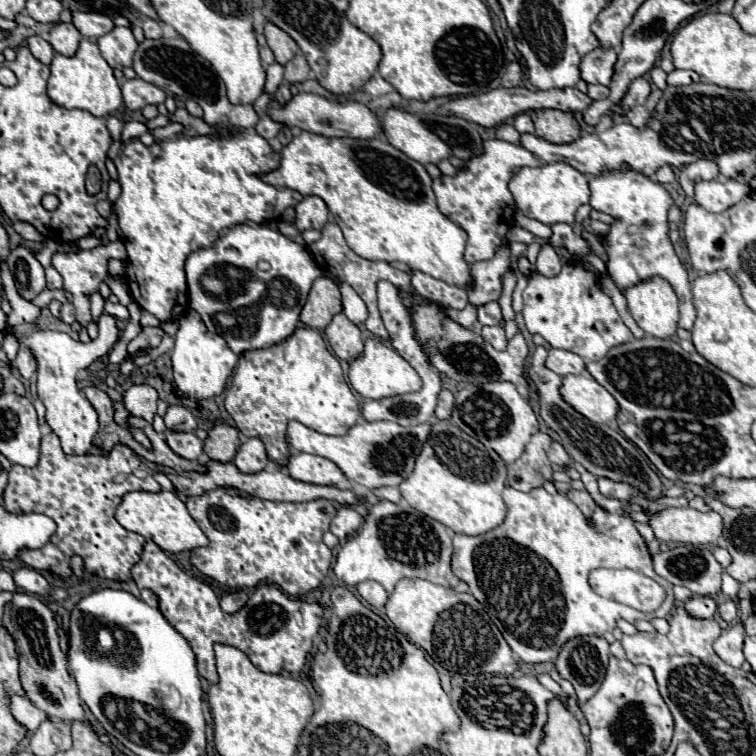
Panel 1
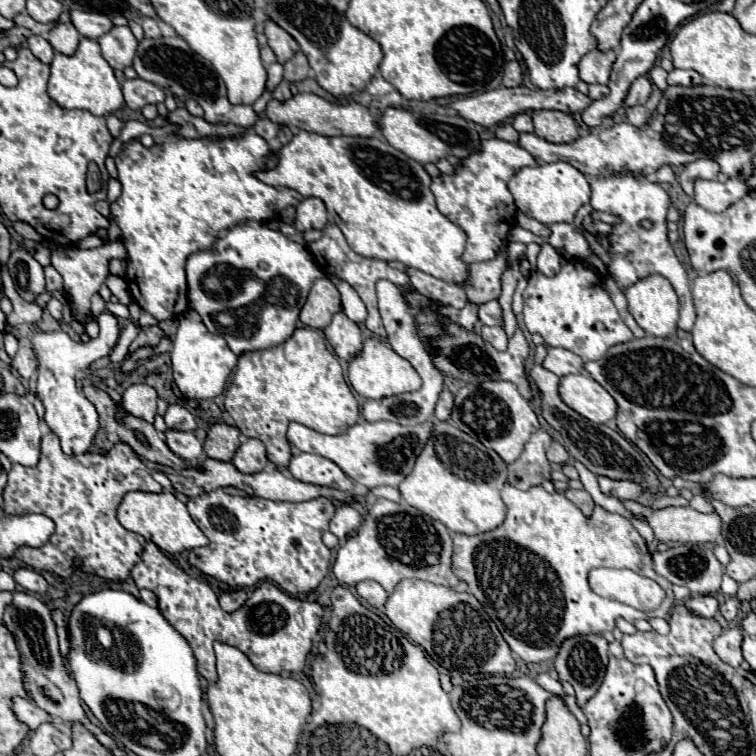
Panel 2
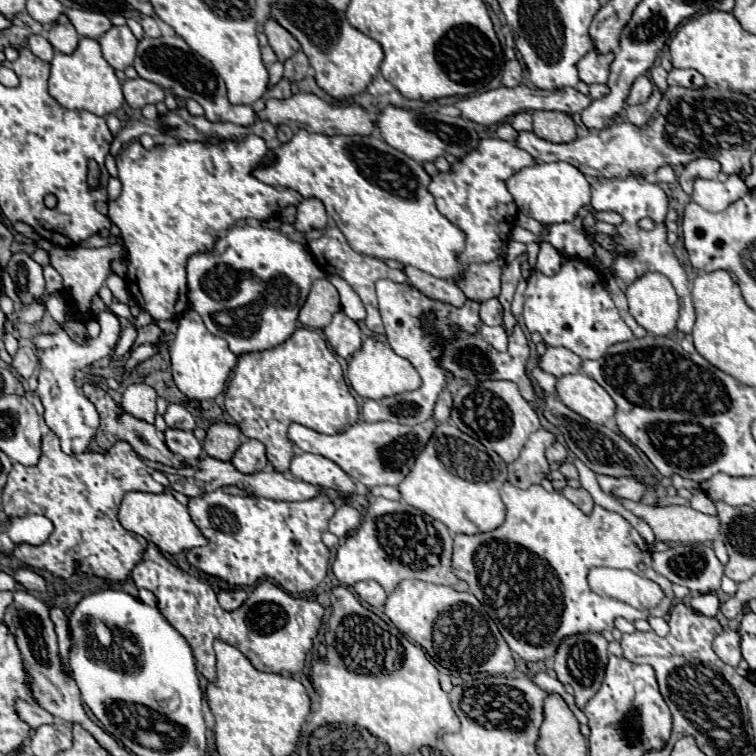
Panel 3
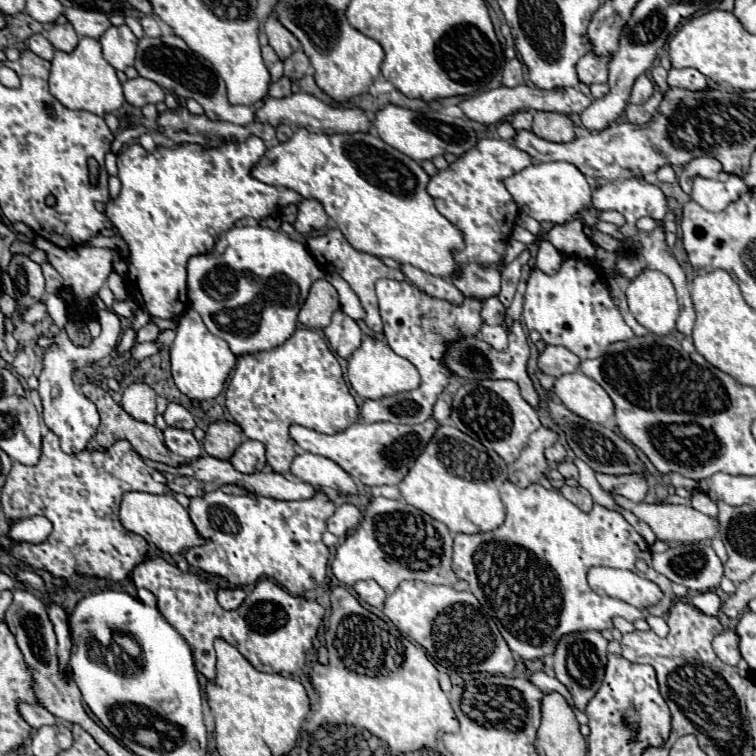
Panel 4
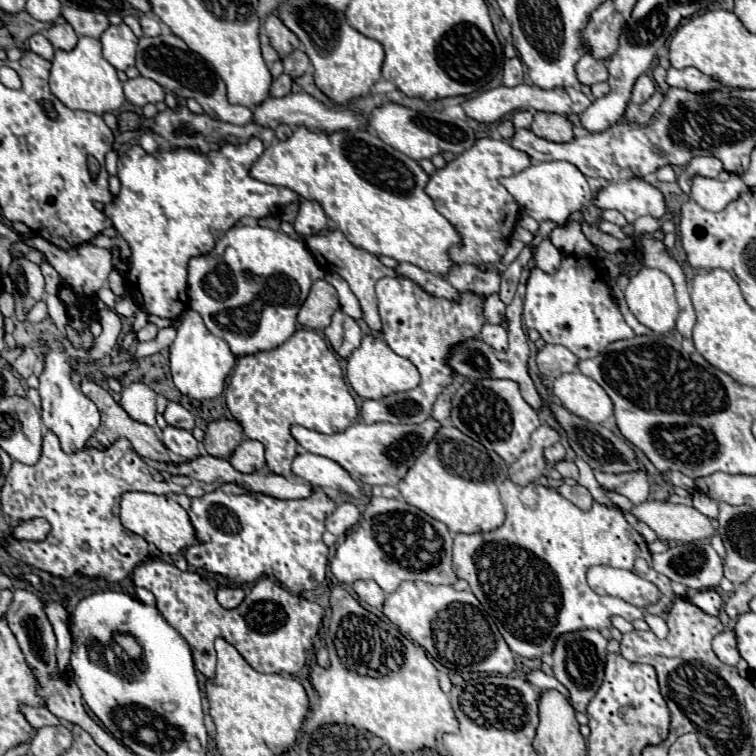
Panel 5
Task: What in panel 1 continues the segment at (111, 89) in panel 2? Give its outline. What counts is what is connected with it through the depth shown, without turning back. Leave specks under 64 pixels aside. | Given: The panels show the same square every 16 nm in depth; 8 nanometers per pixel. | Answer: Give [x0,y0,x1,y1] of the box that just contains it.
[48,38,124,116]

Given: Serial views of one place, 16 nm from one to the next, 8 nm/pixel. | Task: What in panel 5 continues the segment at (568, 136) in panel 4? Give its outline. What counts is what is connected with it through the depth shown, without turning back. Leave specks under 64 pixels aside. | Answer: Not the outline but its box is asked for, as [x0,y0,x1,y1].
[530,112,574,142]

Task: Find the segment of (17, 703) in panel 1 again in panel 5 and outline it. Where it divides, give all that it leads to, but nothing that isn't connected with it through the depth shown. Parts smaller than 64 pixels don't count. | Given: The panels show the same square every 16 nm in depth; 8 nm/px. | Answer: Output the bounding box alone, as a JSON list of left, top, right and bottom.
[24,706,60,730]

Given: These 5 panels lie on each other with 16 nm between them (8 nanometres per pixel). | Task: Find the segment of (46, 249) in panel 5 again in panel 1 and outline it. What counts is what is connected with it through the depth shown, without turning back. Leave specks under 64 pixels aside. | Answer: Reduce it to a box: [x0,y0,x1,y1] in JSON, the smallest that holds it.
[52,240,126,343]

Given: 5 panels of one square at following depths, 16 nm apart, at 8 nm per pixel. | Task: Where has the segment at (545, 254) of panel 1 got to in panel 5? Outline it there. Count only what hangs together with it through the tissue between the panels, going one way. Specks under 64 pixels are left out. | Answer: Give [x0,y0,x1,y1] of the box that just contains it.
[534,238,562,272]

